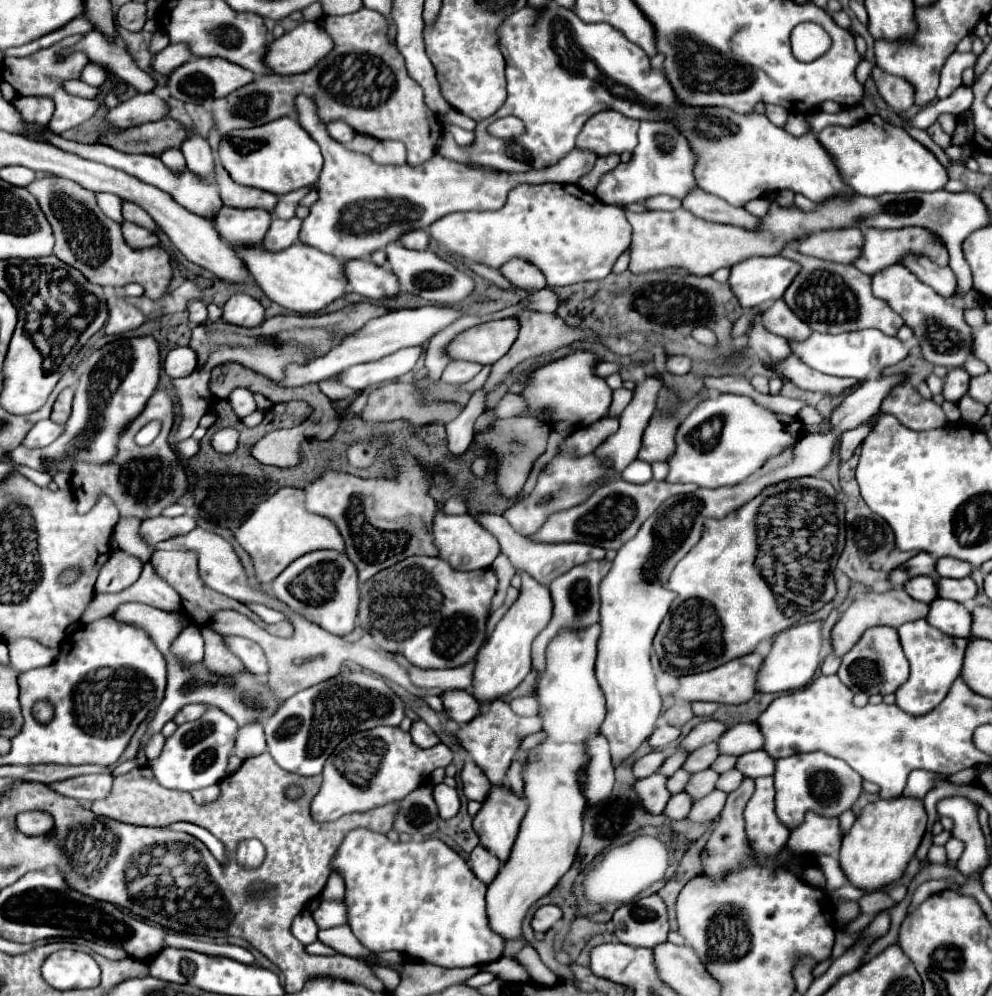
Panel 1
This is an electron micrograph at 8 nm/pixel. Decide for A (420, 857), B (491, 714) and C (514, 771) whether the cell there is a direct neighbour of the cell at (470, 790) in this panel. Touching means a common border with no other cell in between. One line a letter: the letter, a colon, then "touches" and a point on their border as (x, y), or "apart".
A: apart
B: touches (482, 771)
C: apart

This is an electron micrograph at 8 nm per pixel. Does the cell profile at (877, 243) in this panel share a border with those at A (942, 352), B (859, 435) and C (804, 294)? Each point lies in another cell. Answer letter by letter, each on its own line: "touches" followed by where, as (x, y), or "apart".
A: touches (887, 267)
B: apart
C: touches (861, 271)

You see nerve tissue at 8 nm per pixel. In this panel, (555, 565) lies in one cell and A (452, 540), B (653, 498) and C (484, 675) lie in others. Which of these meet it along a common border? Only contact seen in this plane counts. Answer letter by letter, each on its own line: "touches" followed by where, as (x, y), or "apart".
A: touches (488, 531)
B: touches (567, 541)
C: touches (533, 577)

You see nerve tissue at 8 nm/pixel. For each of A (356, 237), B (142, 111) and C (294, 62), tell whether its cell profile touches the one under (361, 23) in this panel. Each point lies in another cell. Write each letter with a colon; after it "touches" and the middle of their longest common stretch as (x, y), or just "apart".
A: touches (313, 102)
B: apart
C: touches (318, 60)

